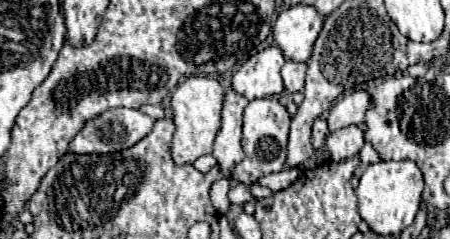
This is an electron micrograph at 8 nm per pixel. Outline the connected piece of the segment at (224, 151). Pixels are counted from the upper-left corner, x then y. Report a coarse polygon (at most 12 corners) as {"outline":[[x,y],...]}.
{"outline":[[229,90],[213,156],[225,176],[243,158],[241,120],[249,100]]}

